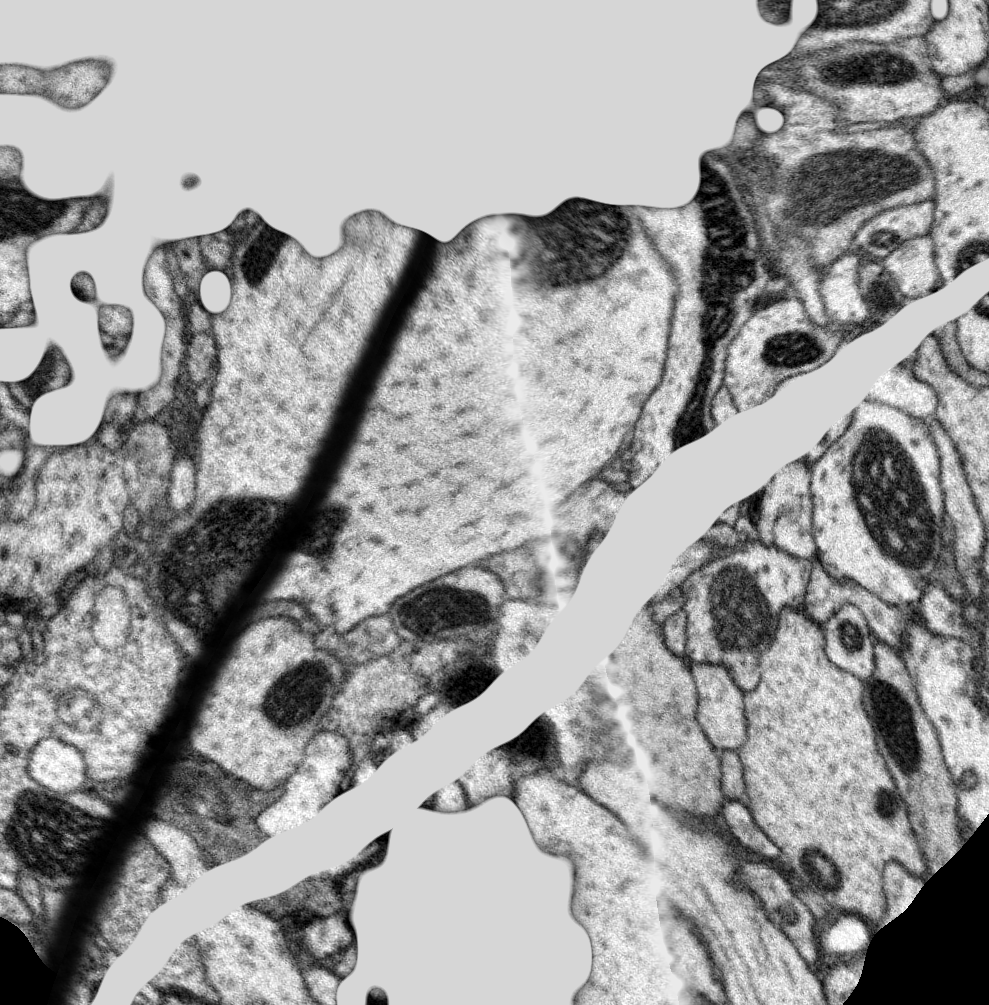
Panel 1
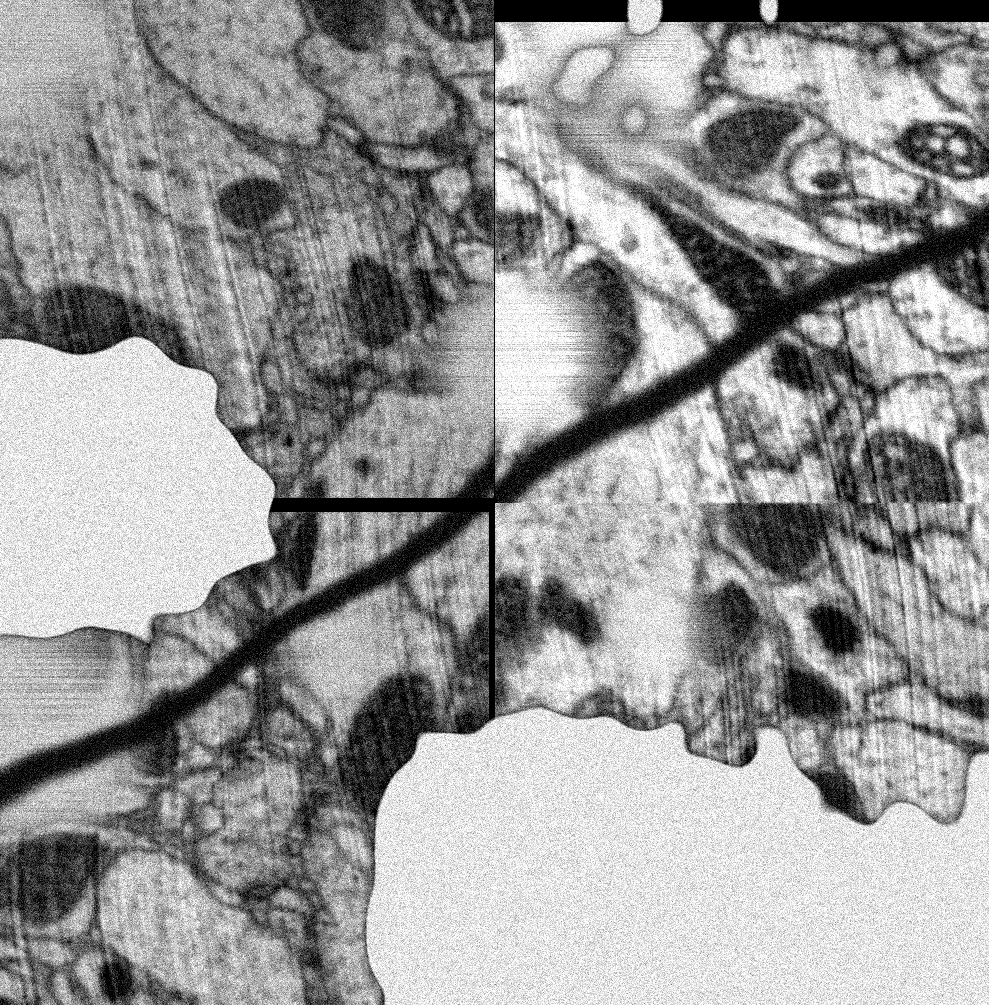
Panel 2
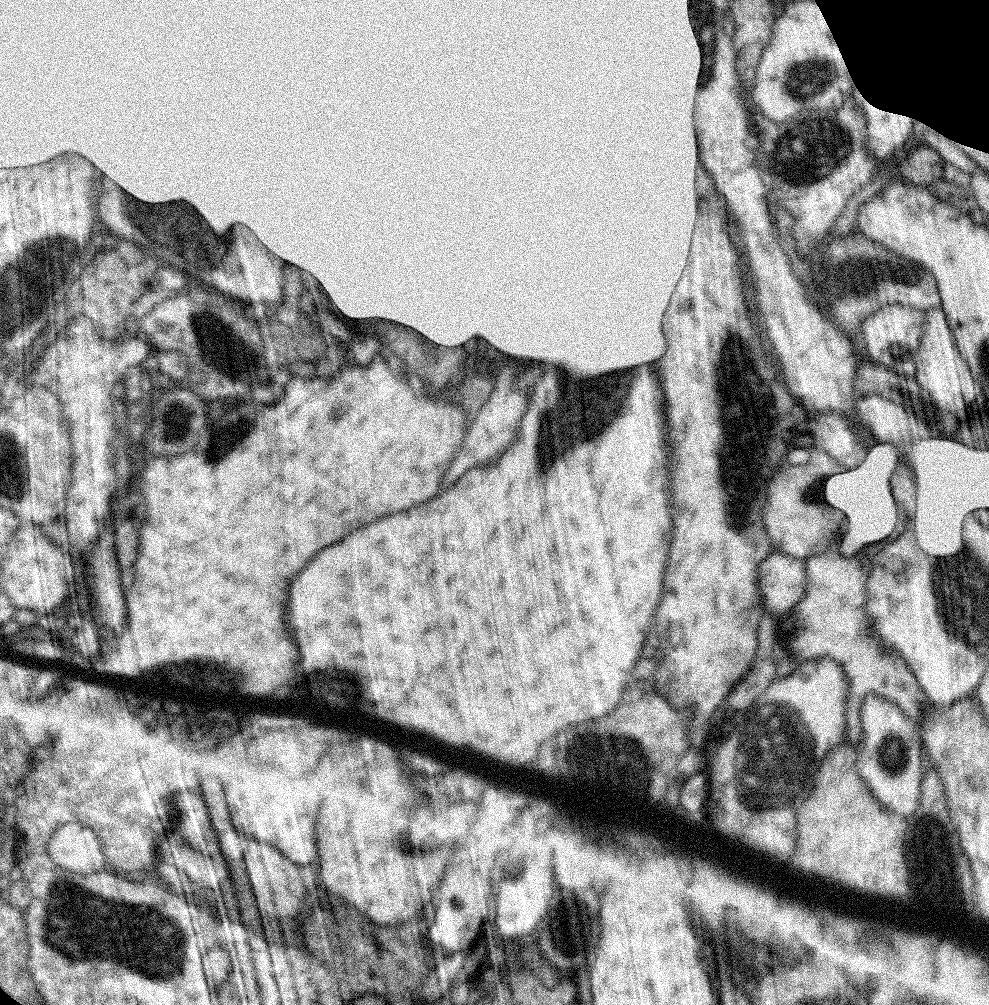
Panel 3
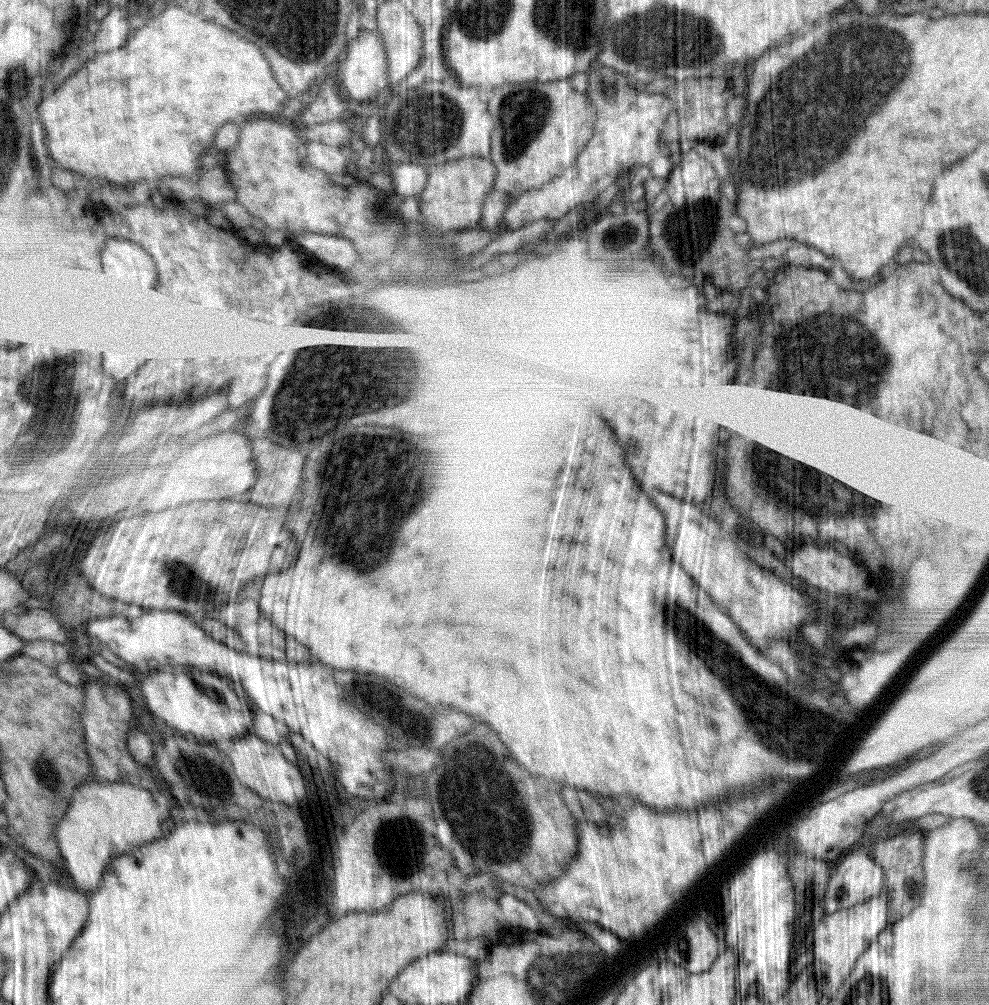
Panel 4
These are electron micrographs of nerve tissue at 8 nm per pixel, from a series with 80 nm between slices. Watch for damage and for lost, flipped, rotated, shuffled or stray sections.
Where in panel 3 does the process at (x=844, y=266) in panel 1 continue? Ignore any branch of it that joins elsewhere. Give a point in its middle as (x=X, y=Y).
(x=894, y=430)

